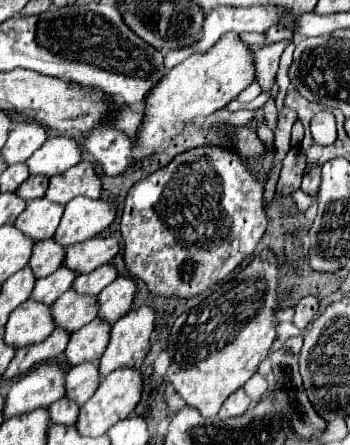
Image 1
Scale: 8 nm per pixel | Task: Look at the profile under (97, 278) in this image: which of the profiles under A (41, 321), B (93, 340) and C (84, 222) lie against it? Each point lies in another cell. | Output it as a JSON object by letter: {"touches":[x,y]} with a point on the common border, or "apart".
{"A":"apart","B":"apart","C":"apart"}

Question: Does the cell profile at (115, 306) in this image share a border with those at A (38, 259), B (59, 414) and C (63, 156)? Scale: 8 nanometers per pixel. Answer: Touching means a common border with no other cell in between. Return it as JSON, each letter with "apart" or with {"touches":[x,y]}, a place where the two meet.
{"A":"apart","B":"apart","C":"apart"}

